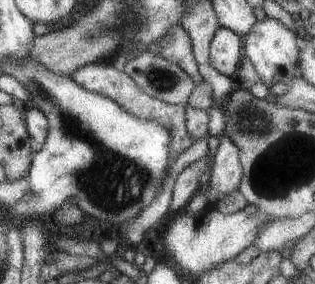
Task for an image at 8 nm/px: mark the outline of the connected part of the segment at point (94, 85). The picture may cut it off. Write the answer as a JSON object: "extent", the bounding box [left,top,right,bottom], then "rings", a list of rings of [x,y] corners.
{"extent":[70,61,196,161],"rings":[[[94,61],[93,63],[85,64],[78,68],[78,70],[75,70],[70,77],[85,89],[105,97],[110,97],[113,101],[117,101],[123,109],[126,109],[134,116],[158,121],[160,124],[164,125],[169,130],[170,134],[172,134],[173,144],[171,156],[175,161],[179,154],[182,154],[184,150],[192,146],[196,141],[190,136],[186,126],[186,106],[180,104],[173,105],[151,97],[132,76],[128,76],[124,71],[116,69],[112,63]]]}

